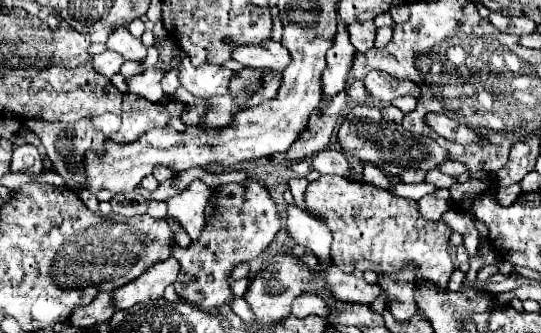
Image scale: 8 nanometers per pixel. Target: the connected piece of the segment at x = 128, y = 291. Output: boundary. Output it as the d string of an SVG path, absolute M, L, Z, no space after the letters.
M168 258L166 262L152 266L148 274L142 274L140 278L120 286L120 290L114 292L114 310L130 310L140 302L160 300L164 288L176 280L178 272L180 264L174 258Z

